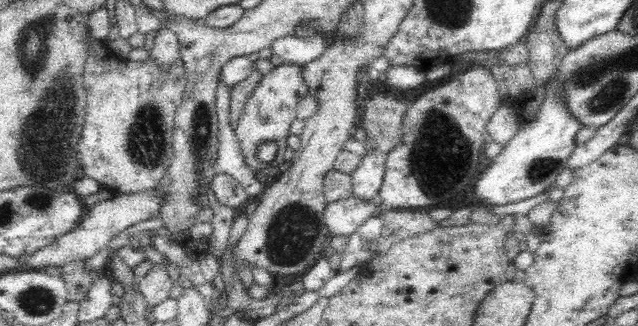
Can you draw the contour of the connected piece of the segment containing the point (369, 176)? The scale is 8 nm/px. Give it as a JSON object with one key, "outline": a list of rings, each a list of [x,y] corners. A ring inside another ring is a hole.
{"outline":[[[370,150],[362,158],[355,171],[351,172],[354,196],[366,201],[375,199],[384,180],[386,160],[386,155],[379,155],[375,150]]]}

